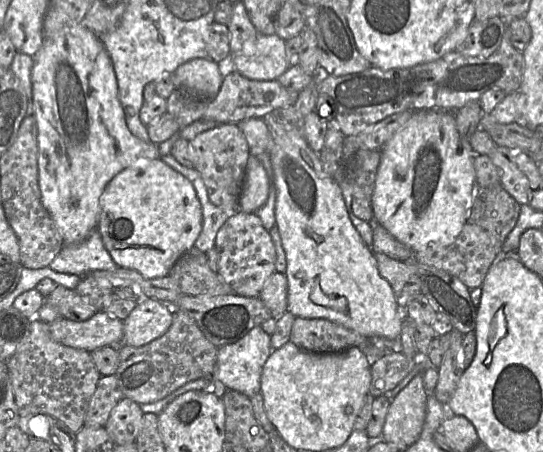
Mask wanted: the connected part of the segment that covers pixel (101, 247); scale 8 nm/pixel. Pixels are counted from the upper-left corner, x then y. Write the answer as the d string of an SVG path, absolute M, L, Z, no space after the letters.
M98 228L82 242L64 245L49 265L54 271L85 276L96 270L114 270L118 265L107 251Z

